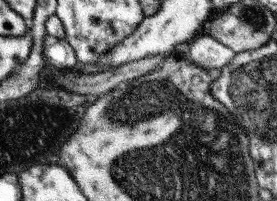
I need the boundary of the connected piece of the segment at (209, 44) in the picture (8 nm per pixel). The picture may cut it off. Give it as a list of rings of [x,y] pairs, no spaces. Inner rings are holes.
[[[202,35],[193,43],[184,56],[189,62],[201,68],[214,68],[219,71],[235,58],[235,52],[226,45],[219,43],[211,35]]]

